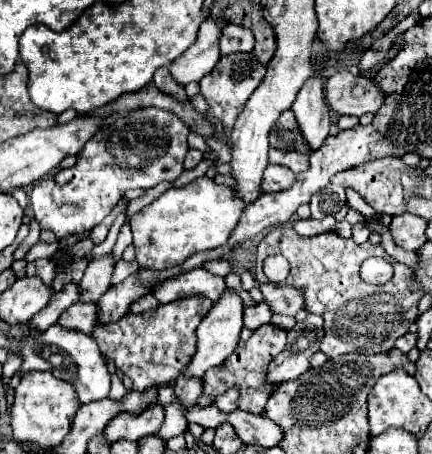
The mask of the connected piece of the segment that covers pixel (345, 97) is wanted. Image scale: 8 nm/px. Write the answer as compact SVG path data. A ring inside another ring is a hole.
M338 72L324 84L328 106L338 114L362 116L366 112L378 112L382 104L382 92L376 82L362 74Z

